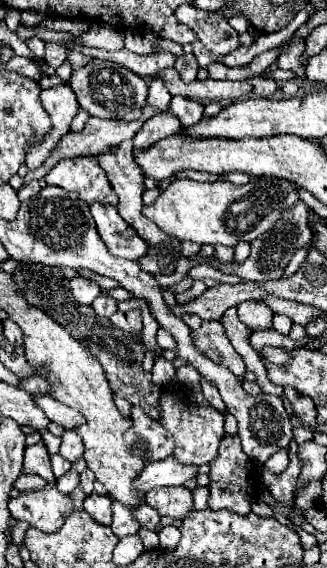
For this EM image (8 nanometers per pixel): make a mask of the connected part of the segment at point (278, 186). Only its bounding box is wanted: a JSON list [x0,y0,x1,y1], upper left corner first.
[144,176,300,246]

